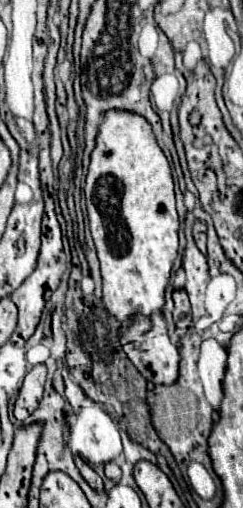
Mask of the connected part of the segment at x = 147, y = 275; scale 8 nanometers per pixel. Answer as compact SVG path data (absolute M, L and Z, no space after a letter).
M105 111L103 119L99 123L99 135L95 139L95 149L91 153L91 163L89 163L89 171L87 171L87 183L85 183L85 201L87 201L87 215L89 215L89 229L97 247L97 257L101 261L101 275L103 275L103 305L107 307L107 311L111 315L115 315L121 323L125 323L129 319L129 315L133 313L143 313L143 315L151 315L153 311L161 309L165 303L165 287L169 283L169 273L173 267L173 261L177 257L177 231L179 231L179 219L177 219L177 211L175 211L175 191L173 191L173 175L171 175L171 167L167 157L163 155L151 125L147 123L147 119L143 119L143 115L135 115L133 111Z

